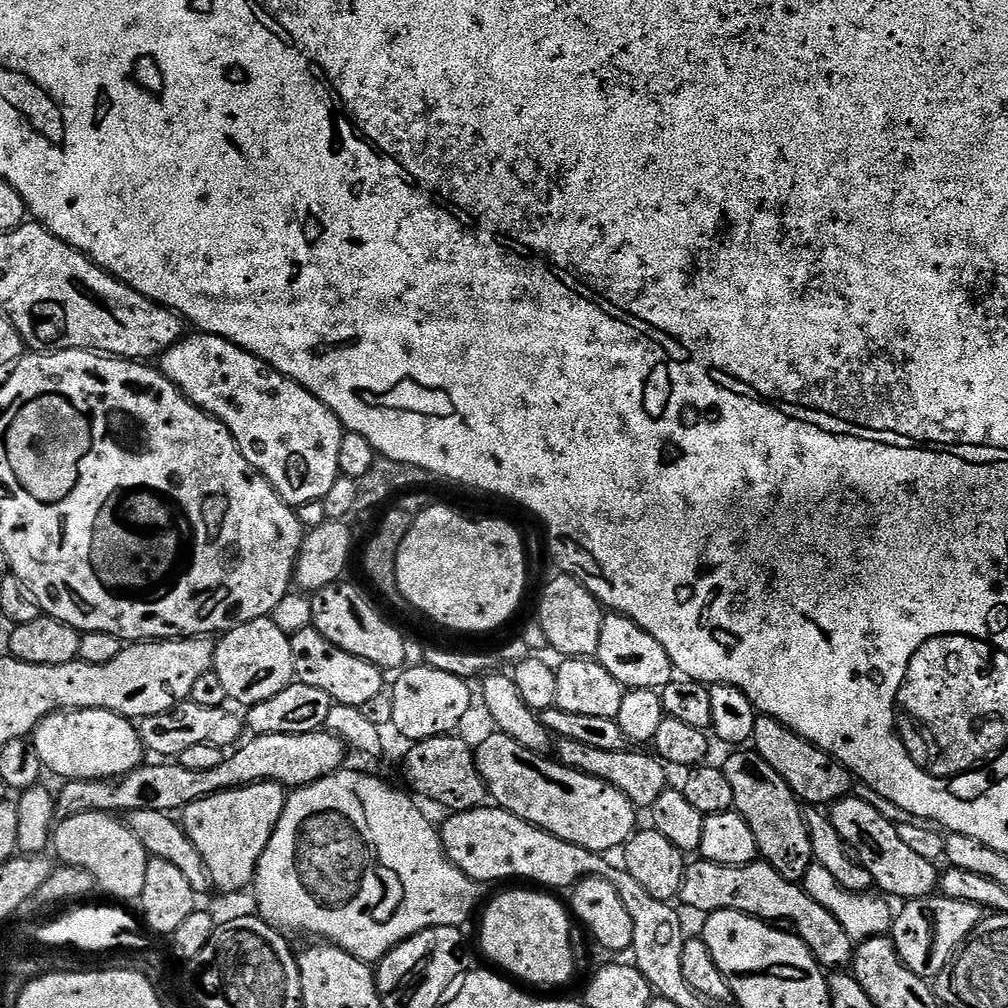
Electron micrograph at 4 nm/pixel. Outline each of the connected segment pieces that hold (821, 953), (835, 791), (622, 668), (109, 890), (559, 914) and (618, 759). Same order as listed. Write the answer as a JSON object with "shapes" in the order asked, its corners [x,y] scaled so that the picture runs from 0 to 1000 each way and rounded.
{"shapes":[[[[697,851],[691,854],[691,857],[682,858],[673,890],[676,898],[688,899],[700,906],[712,903],[738,905],[741,909],[749,909],[759,915],[783,913],[789,928],[806,943],[814,960],[837,962],[844,957],[847,934],[843,927],[839,927],[839,923],[835,923],[835,915],[831,915],[831,911],[827,911],[819,899],[812,899],[812,895],[808,895],[808,891],[804,891],[791,874],[776,871],[772,863],[757,855],[733,861],[716,859]]],[[[751,709],[745,741],[772,767],[772,772],[784,780],[790,793],[802,800],[824,800],[846,785],[847,771],[839,760],[835,760],[823,748],[808,740],[800,732],[785,726],[773,718],[767,710]]],[[[614,609],[600,610],[597,617],[597,629],[593,633],[593,645],[590,654],[595,656],[609,673],[613,673],[620,685],[628,683],[645,683],[654,685],[669,674],[669,664],[665,649],[657,645],[657,641],[646,629],[641,629],[633,617]]],[[[86,806],[61,813],[52,826],[51,840],[61,858],[84,861],[93,867],[96,882],[112,889],[115,892],[112,894],[135,895],[141,887],[141,879],[145,879],[145,859],[149,850],[141,835],[133,831],[133,823],[129,823],[122,813],[115,813],[119,812],[105,806]]],[[[536,883],[528,884],[532,885],[500,885],[485,895],[484,902],[480,905],[480,914],[476,917],[476,940],[493,956],[489,957],[499,962],[505,969],[513,973],[521,972],[516,973],[521,977],[541,976],[544,980],[552,980],[555,976],[565,975],[567,967],[571,964],[571,948],[567,945],[568,914],[565,912],[564,902],[561,898],[560,902],[548,890],[551,888],[541,887]]],[[[556,734],[551,739],[550,746],[555,757],[563,762],[572,762],[582,770],[588,770],[617,784],[617,788],[621,788],[621,792],[625,792],[625,796],[635,804],[646,803],[647,798],[653,796],[653,791],[665,780],[664,763],[659,755],[647,748],[642,750],[639,744],[592,744],[590,740],[577,740],[577,736]]]]}

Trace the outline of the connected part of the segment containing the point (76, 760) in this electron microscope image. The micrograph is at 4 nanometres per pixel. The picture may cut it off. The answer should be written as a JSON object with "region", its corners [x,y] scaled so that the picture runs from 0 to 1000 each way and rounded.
{"region":[[[75,702],[72,706],[51,706],[36,722],[34,737],[45,763],[56,770],[71,774],[114,774],[139,761],[145,754],[145,743],[139,734],[138,721],[128,711],[100,702]]]}

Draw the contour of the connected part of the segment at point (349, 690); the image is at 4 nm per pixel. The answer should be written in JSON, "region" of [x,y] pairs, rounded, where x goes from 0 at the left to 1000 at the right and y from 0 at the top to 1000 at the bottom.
{"region":[[[312,622],[296,625],[296,629],[288,633],[288,653],[292,653],[292,672],[297,678],[320,685],[334,699],[342,698],[349,704],[355,704],[383,683],[378,663],[351,649],[343,649],[343,645],[335,645],[331,637],[319,633]]]}

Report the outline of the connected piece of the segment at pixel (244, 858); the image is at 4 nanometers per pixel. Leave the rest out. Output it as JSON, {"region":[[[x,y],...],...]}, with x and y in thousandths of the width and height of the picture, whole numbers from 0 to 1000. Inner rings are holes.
{"region":[[[264,774],[260,778],[245,778],[243,782],[213,786],[212,789],[193,794],[181,803],[183,826],[187,828],[188,835],[192,835],[196,847],[200,847],[200,855],[204,855],[213,884],[238,885],[245,877],[247,880],[253,874],[254,860],[268,835],[270,825],[276,819],[276,812],[280,812],[283,793],[282,779]]]}

